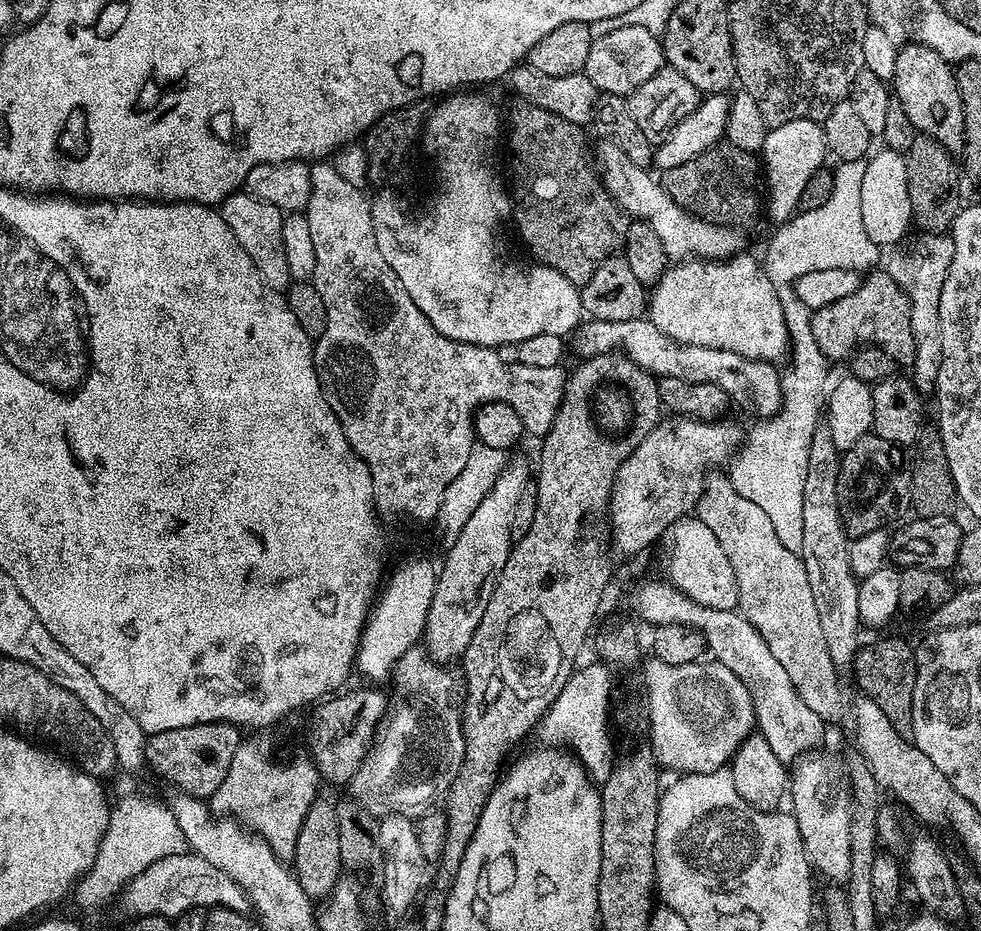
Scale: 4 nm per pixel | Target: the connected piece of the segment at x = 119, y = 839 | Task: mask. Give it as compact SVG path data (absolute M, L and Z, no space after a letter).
M128 796L111 805L108 825L90 870L74 889L74 897L84 908L100 908L112 895L119 893L128 881L135 878L146 866L162 858L189 851L186 838L178 827L171 807L167 803L147 800L144 796Z

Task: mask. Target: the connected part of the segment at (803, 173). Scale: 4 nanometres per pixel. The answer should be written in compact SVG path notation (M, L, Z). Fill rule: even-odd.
M795 120L769 127L762 153L762 176L765 181L768 179L766 216L768 212L773 225L782 225L796 215L800 208L802 190L806 190L806 182L810 182L817 170L825 167L824 156L824 130L817 121Z

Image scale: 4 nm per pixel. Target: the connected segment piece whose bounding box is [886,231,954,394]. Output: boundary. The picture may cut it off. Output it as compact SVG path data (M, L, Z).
M917 231L889 252L892 253L889 256L887 253L886 271L894 282L898 282L910 302L910 331L914 333L914 362L910 366L910 379L920 393L928 394L935 389L942 362L942 322L938 318L938 302L942 302L942 286L954 258L954 242L951 235L942 232Z

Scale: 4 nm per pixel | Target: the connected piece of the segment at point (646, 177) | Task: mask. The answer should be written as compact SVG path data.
M600 142L597 148L595 145L594 164L613 202L629 217L647 220L650 226L654 226L654 231L662 240L669 261L679 262L689 258L726 260L741 251L741 233L737 229L697 219L678 202L672 200L661 181L656 176L651 176L653 173L649 169L634 166L634 162L630 162L630 158L626 158L626 154L618 150L618 146L610 142Z

